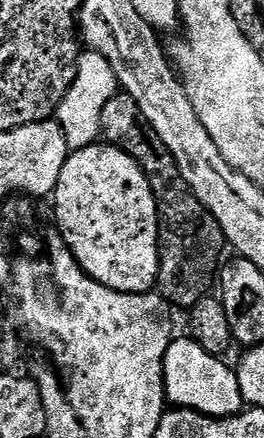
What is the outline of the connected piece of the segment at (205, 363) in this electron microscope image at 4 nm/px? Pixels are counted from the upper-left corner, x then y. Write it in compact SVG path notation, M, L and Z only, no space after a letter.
M177 337L169 344L164 358L164 386L167 401L181 410L197 410L212 418L228 418L245 409L246 403L236 371L224 363L223 357L216 357L191 337Z

